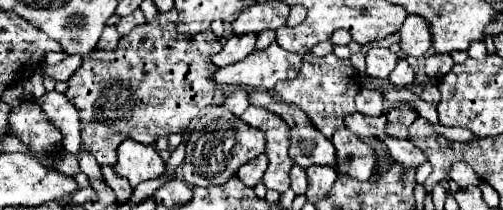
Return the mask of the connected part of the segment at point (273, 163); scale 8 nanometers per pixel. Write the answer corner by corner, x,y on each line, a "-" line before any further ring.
249,106
241,114
241,120
245,120
253,128
259,128
265,134
267,140
265,154
269,158
269,166
263,174
265,186
269,190
285,192
289,188
289,168
293,166
293,160
289,156
291,128
277,114
269,112
267,108
255,108
255,106

